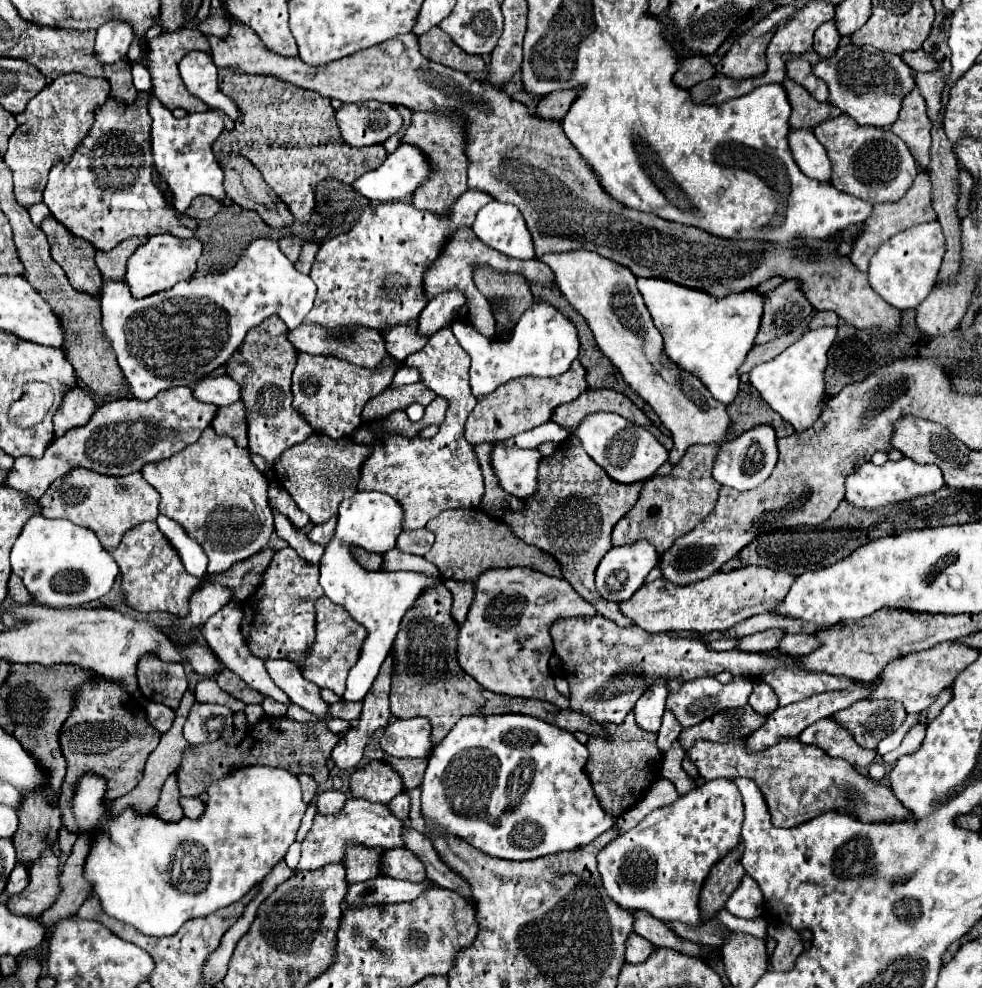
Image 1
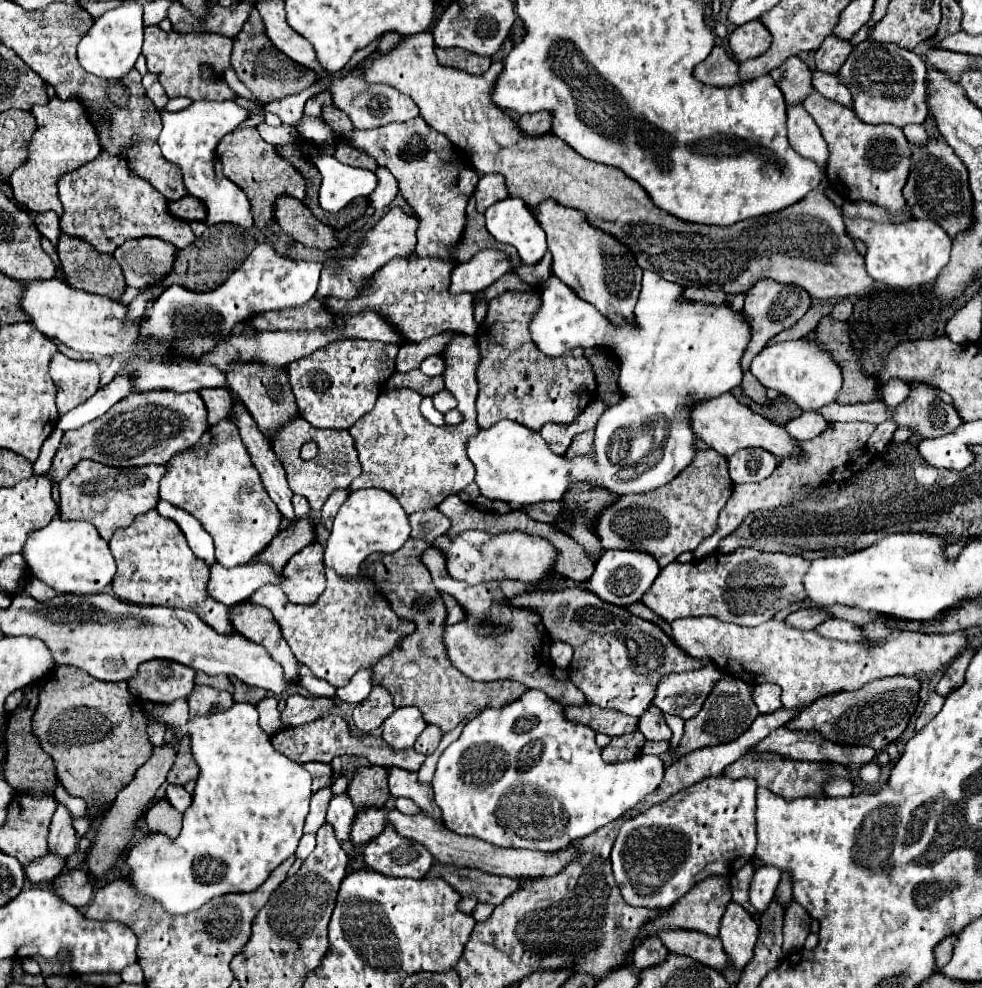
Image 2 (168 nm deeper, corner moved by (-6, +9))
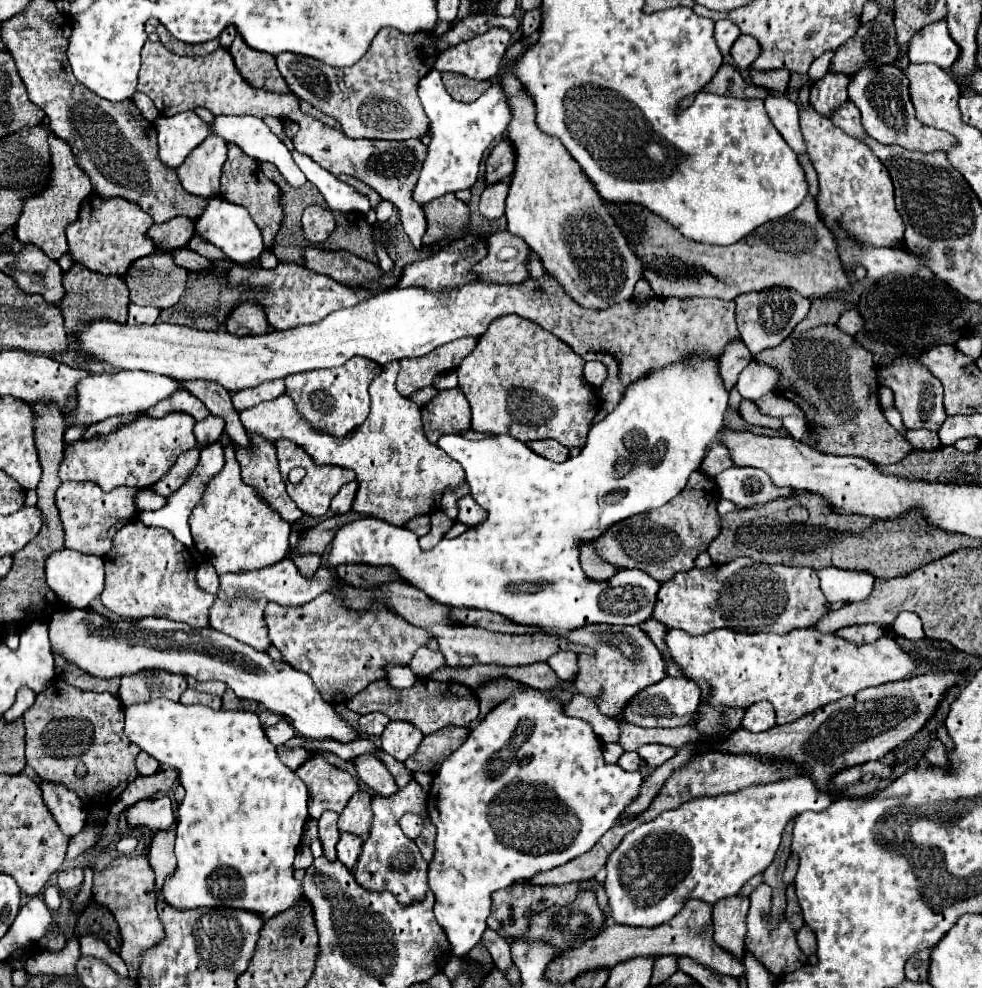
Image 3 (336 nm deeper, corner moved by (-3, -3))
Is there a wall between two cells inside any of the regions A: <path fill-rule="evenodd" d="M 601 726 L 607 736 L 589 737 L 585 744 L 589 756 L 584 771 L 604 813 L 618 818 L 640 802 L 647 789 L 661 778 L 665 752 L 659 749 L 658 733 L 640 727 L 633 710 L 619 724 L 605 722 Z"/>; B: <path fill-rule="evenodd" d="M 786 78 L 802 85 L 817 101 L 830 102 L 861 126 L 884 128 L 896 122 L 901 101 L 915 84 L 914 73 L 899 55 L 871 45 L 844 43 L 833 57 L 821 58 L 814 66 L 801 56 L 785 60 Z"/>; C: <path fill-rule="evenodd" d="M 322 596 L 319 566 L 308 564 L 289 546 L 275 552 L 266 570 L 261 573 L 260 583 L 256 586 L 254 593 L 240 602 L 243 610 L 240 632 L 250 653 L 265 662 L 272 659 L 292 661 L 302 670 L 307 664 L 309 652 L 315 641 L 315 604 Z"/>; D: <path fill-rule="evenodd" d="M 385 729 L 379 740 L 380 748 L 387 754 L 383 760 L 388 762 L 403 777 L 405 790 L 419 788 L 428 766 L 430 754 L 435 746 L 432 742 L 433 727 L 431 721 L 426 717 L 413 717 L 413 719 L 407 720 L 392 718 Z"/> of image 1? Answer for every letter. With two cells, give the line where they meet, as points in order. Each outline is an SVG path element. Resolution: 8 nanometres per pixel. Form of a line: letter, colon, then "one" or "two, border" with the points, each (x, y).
A: one
B: two, border (812, 66), (811, 70), (827, 87), (828, 101)
C: one
D: two, border (387, 756), (408, 757), (428, 758)

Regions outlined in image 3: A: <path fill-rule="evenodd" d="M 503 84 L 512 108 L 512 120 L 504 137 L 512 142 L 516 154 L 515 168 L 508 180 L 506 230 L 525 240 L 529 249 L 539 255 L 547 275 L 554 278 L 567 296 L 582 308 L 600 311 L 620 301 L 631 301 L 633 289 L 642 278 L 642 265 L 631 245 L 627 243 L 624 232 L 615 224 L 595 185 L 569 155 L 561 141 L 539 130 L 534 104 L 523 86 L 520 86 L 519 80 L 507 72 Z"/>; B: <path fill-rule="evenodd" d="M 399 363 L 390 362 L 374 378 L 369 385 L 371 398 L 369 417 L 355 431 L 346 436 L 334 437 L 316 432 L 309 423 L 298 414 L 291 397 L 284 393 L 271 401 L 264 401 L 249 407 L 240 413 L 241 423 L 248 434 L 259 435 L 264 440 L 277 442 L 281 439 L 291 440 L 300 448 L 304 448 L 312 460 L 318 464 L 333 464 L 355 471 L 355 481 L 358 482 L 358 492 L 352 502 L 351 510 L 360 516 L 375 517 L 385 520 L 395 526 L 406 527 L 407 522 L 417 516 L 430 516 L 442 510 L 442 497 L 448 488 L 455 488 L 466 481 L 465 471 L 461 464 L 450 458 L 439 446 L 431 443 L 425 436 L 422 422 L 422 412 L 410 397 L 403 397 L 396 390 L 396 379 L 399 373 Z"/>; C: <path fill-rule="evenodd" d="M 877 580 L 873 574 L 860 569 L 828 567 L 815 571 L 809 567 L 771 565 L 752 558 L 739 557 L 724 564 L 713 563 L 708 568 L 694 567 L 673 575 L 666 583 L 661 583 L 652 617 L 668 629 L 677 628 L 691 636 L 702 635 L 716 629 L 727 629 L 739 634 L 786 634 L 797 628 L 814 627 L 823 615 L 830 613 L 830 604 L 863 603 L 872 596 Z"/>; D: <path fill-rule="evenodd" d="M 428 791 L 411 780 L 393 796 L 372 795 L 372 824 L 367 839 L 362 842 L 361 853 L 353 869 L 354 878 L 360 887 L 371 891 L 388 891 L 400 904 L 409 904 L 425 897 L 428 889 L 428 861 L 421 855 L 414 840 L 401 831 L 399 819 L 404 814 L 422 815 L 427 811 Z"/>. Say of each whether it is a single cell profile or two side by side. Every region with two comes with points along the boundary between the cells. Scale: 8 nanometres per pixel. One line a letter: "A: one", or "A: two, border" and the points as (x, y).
A: one
B: one
C: two, border (816, 571), (819, 588), (828, 605)
D: one

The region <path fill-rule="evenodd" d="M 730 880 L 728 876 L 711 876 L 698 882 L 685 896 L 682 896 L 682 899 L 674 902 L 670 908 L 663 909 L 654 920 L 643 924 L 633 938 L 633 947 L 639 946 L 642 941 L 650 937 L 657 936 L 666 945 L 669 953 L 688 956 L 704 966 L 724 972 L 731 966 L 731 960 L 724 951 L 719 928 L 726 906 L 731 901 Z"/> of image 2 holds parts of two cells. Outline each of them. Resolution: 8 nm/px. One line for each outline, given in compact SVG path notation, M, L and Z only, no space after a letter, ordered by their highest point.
M711 876L709 879L698 882L685 896L682 896L682 899L674 902L670 908L663 909L654 920L643 924L633 938L633 947L639 946L642 941L650 937L658 937L658 933L662 930L693 930L710 937L719 937L720 921L732 896L730 880L728 876Z
M672 929L660 931L658 938L671 954L688 956L718 972L724 972L731 966L720 937L710 937L693 930Z

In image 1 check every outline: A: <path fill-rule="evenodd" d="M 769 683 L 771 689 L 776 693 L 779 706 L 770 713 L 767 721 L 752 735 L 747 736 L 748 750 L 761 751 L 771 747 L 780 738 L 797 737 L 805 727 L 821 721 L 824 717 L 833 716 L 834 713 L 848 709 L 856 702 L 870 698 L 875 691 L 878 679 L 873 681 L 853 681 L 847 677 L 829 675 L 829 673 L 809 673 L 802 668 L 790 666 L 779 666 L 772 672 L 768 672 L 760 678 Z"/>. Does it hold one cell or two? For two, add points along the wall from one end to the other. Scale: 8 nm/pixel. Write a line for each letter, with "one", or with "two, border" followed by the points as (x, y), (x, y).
A: two, border (853, 682), (843, 689), (820, 692), (779, 706)

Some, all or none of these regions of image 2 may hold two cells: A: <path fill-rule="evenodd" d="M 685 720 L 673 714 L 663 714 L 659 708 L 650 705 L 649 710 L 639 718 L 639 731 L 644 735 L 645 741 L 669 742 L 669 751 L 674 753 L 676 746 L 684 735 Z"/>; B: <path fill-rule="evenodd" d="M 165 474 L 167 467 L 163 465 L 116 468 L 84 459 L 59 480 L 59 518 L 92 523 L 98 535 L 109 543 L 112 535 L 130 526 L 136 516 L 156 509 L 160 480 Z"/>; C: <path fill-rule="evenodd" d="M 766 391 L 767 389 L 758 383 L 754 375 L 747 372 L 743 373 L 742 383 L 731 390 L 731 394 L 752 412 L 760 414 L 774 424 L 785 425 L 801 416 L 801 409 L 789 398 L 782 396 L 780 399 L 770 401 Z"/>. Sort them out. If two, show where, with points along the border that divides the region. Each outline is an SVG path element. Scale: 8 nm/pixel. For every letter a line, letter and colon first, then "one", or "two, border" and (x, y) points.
A: two, border (663, 714), (663, 720), (671, 730), (669, 742)
B: one
C: two, border (738, 387), (756, 403), (766, 404), (771, 402)

